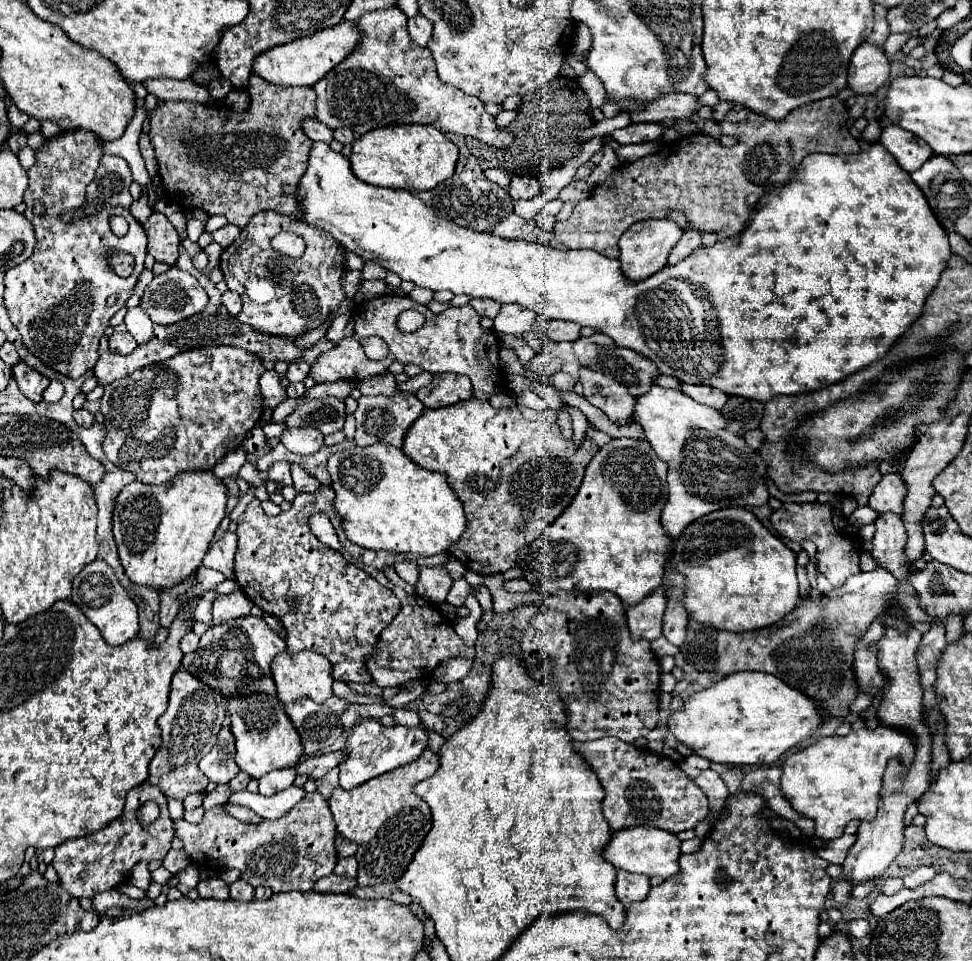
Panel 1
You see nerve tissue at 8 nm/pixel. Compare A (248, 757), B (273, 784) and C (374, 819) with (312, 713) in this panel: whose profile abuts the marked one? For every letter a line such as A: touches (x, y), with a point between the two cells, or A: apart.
A: touches (295, 729)
B: apart
C: apart

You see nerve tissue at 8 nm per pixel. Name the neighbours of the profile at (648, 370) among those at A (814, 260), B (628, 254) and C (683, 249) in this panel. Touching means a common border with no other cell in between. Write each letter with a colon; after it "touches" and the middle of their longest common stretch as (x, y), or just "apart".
A: touches (630, 349)
B: apart
C: apart

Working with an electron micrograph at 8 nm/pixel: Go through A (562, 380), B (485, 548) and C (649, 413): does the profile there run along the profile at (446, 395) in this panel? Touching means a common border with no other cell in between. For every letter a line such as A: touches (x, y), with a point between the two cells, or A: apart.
A: apart
B: touches (448, 405)
C: apart

